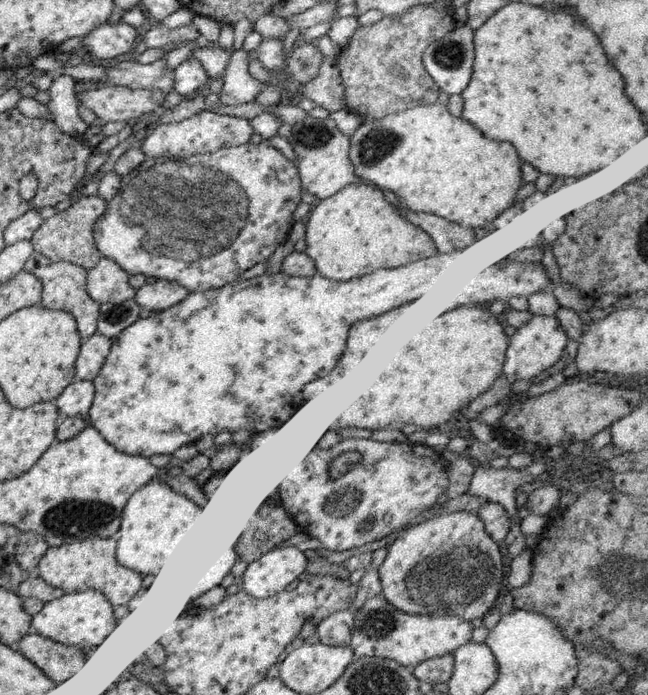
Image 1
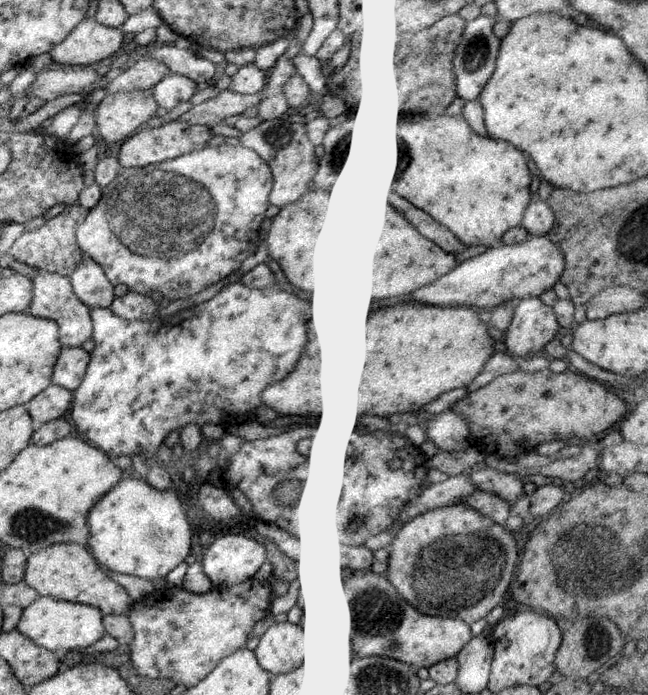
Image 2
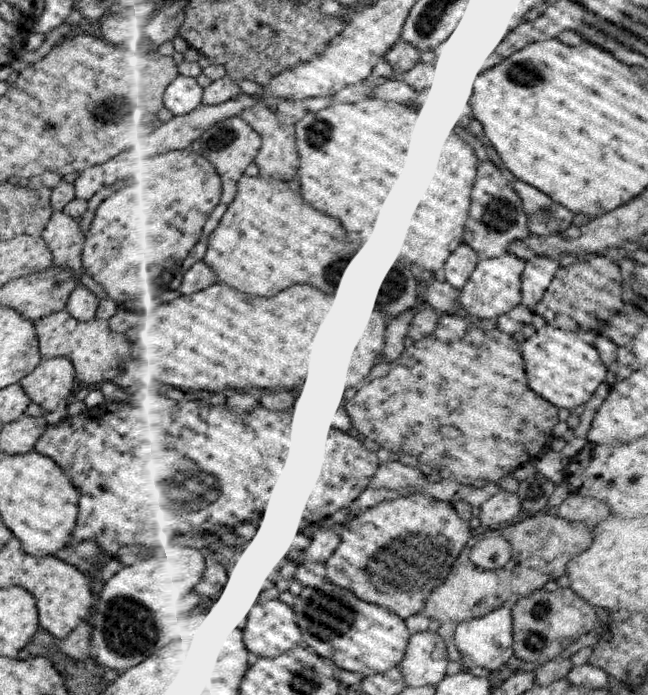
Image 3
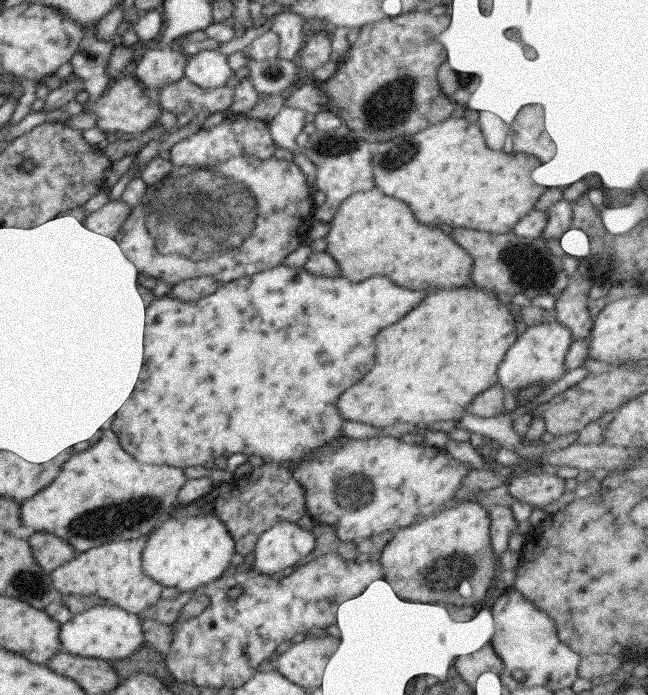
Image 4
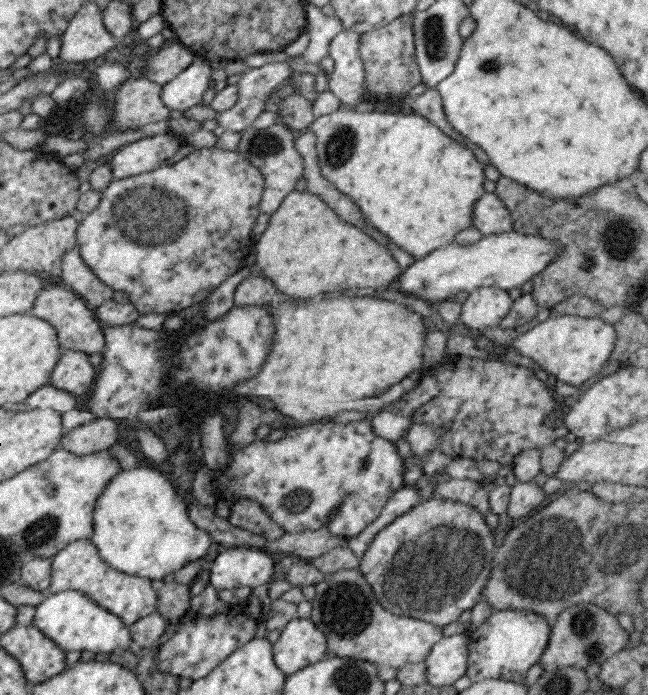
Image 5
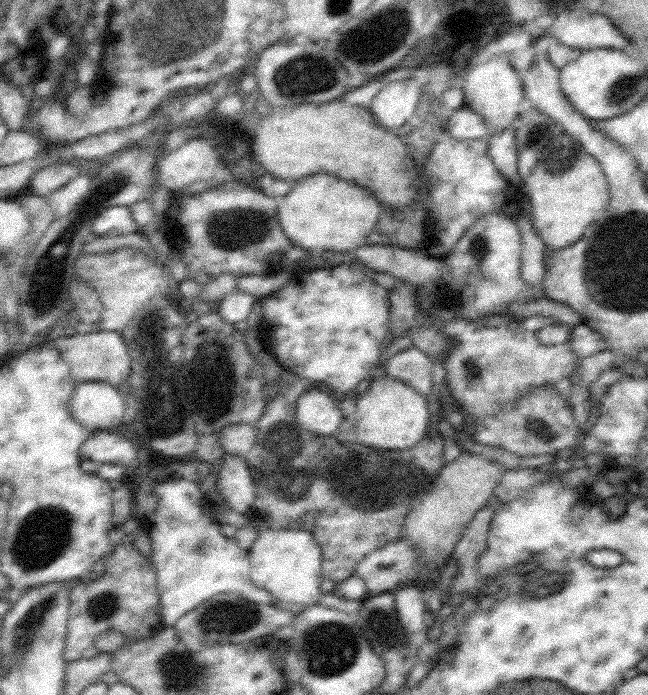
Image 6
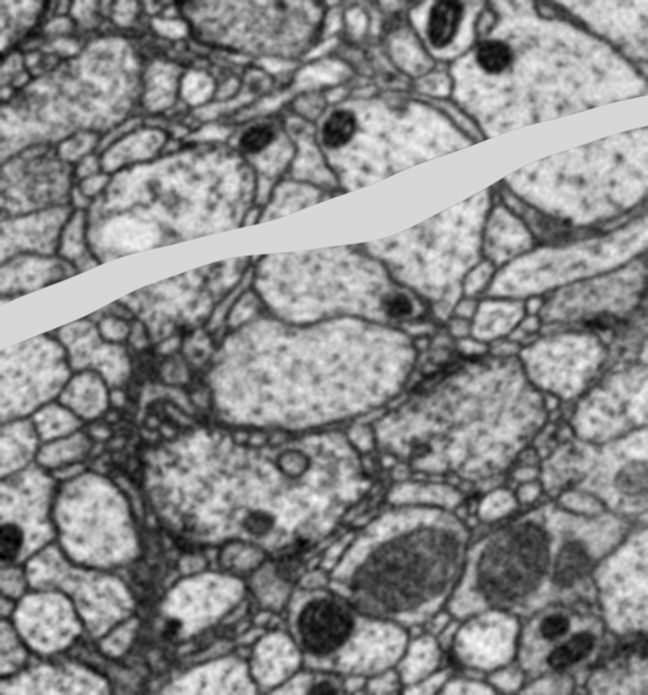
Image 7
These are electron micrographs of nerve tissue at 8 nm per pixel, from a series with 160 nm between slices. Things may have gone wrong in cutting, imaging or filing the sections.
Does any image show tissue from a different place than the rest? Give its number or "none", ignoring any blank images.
6

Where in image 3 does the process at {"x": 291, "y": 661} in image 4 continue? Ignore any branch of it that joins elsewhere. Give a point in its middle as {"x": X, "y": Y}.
{"x": 270, "y": 629}

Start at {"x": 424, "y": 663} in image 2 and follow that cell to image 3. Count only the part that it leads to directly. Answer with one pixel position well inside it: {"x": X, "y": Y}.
{"x": 365, "y": 638}

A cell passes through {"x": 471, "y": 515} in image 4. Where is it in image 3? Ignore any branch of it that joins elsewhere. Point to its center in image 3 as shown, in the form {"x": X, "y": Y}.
{"x": 393, "y": 557}

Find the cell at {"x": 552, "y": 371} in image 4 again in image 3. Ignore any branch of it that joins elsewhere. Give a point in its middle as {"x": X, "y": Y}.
{"x": 494, "y": 287}

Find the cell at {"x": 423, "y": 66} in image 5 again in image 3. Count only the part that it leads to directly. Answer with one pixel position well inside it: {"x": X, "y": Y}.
{"x": 437, "y": 14}

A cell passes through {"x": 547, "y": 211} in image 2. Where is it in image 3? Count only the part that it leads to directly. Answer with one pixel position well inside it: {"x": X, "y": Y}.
{"x": 495, "y": 218}

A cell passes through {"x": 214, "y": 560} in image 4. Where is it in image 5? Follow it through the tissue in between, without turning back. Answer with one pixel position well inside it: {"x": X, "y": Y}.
{"x": 140, "y": 525}

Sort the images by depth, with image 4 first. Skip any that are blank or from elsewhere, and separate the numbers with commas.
4, 1, 2, 5, 7, 3

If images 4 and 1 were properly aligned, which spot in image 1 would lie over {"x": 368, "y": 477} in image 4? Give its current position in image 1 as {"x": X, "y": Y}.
{"x": 376, "y": 486}

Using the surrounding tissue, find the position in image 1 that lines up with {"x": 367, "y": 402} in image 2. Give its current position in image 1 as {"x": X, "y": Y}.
{"x": 362, "y": 410}

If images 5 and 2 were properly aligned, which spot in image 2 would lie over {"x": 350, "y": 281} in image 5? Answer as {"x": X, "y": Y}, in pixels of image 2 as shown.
{"x": 393, "y": 285}

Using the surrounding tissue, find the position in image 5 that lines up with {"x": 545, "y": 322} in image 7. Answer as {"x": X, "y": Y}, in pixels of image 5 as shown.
{"x": 526, "y": 309}

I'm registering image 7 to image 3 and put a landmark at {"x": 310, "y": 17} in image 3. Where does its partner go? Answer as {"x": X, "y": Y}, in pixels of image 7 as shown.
{"x": 323, "y": 18}

